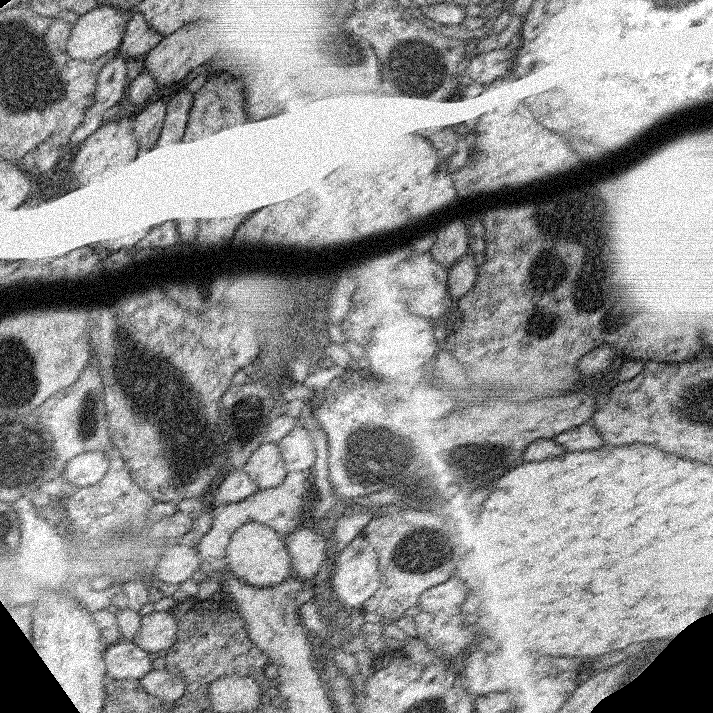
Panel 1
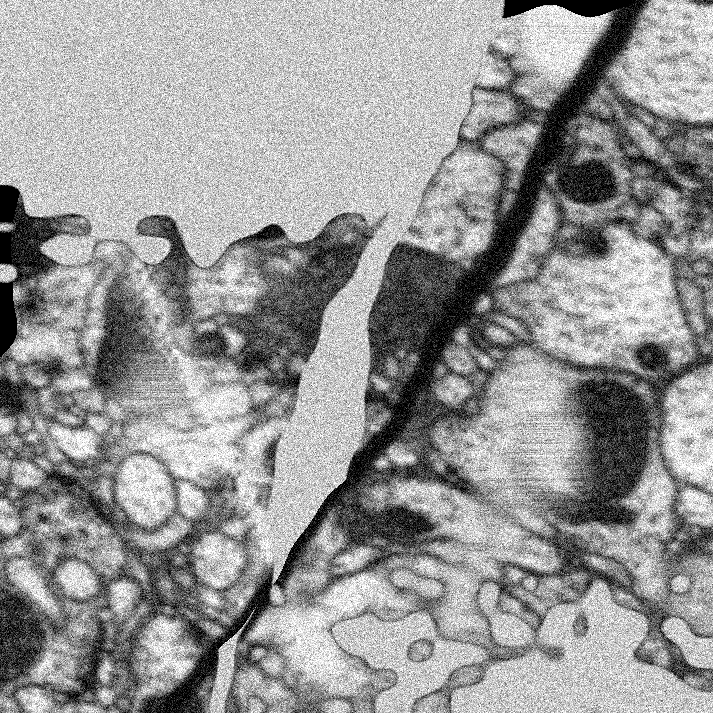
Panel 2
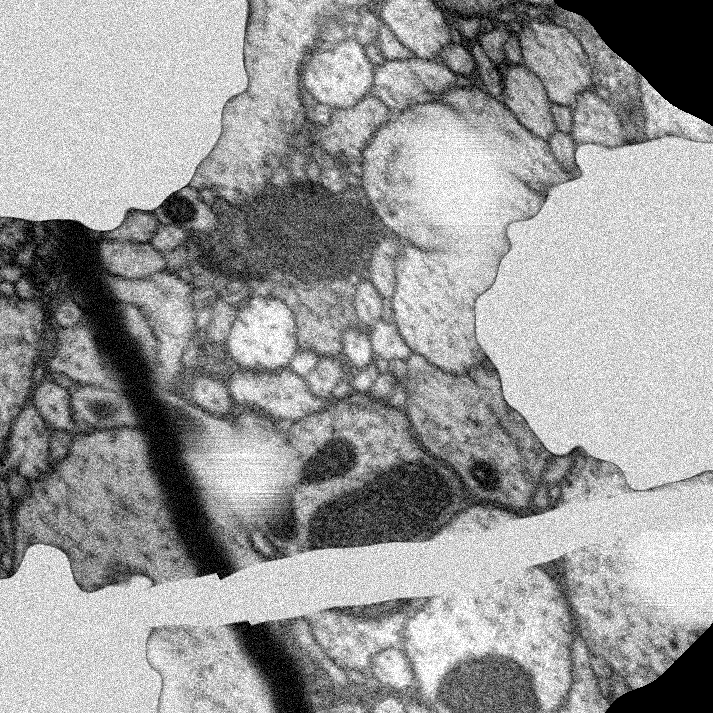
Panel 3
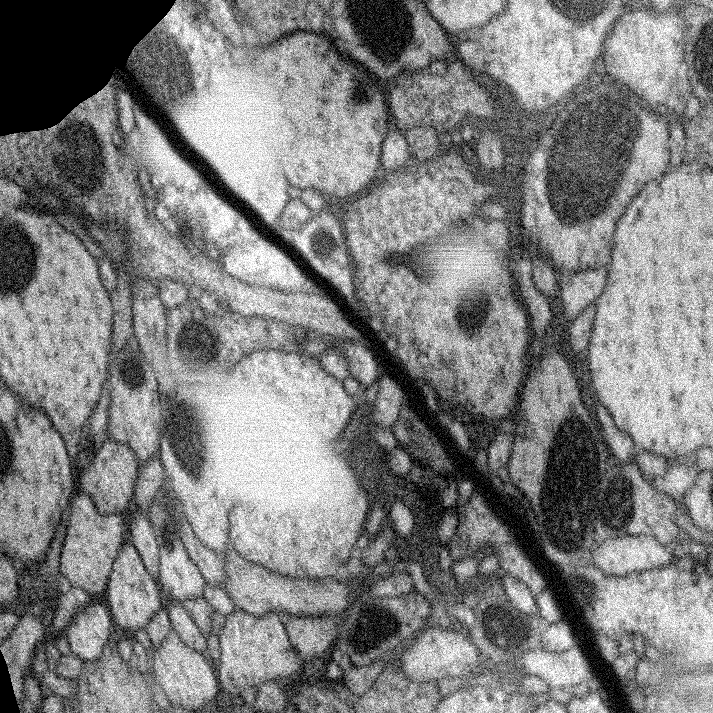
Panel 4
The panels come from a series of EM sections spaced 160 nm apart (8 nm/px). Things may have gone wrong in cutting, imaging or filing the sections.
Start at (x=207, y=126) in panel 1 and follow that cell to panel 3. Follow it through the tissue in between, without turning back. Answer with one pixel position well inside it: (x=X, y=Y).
(x=509, y=145)

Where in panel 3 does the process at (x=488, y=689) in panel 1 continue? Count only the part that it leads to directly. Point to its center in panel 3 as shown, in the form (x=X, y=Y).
(x=28, y=445)

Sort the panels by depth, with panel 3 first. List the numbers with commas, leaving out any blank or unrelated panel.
3, 2, 1, 4

